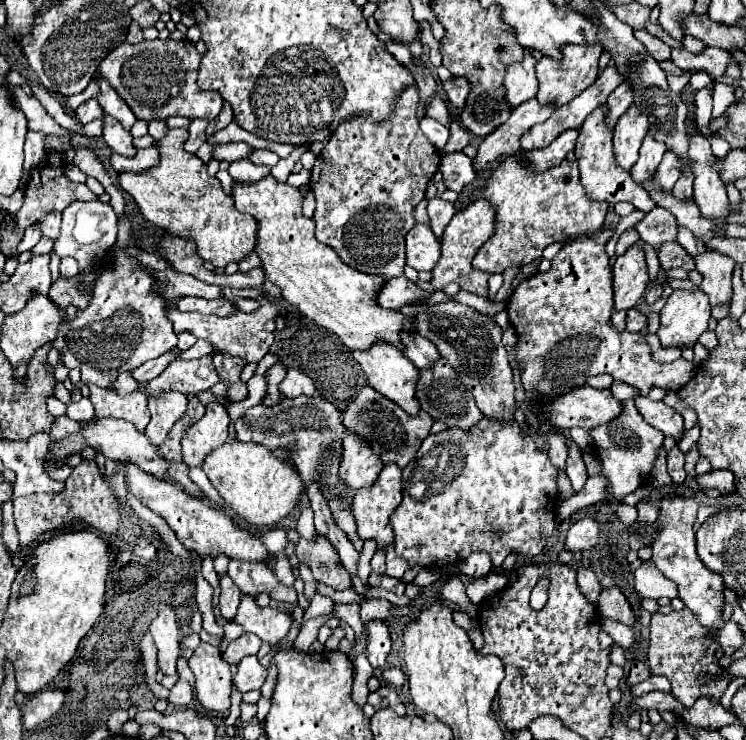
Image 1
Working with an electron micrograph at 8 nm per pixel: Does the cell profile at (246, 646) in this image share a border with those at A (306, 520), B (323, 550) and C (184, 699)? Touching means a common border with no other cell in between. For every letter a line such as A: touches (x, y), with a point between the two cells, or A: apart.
A: apart
B: apart
C: apart

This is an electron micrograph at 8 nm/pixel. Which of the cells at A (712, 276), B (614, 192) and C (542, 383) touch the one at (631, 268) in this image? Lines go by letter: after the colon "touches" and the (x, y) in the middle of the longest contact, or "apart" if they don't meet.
A: apart
B: apart
C: touches (612, 289)

